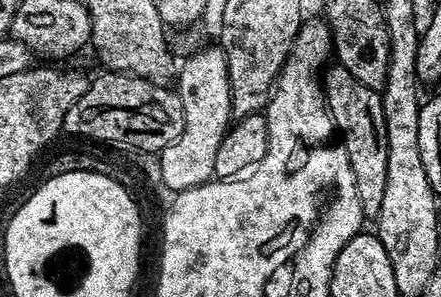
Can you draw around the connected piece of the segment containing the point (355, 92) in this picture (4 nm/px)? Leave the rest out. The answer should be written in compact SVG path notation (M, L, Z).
M334 63L324 73L324 100L335 130L340 137L342 133L340 144L346 150L346 158L356 179L363 218L377 218L380 203L384 200L384 186L388 183L388 130L384 128L381 92L364 87L356 75L348 72L343 65Z

